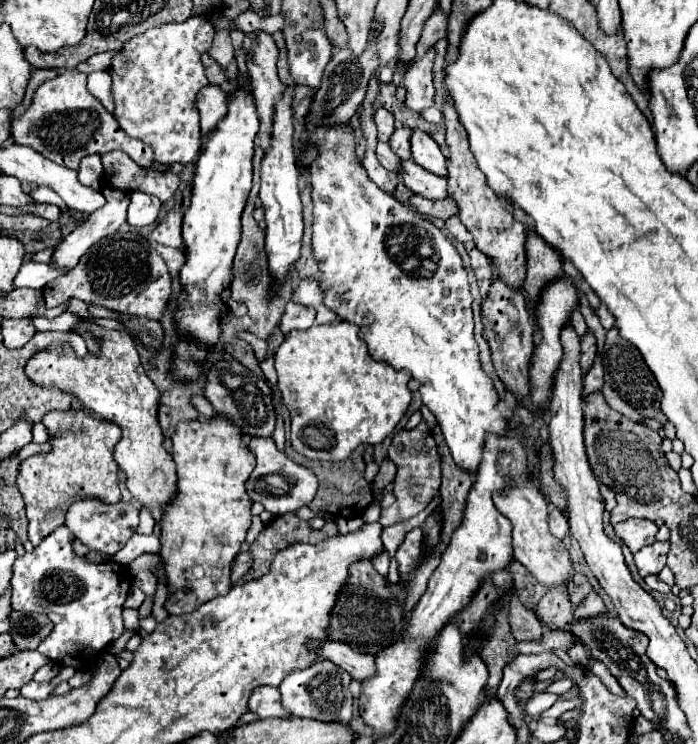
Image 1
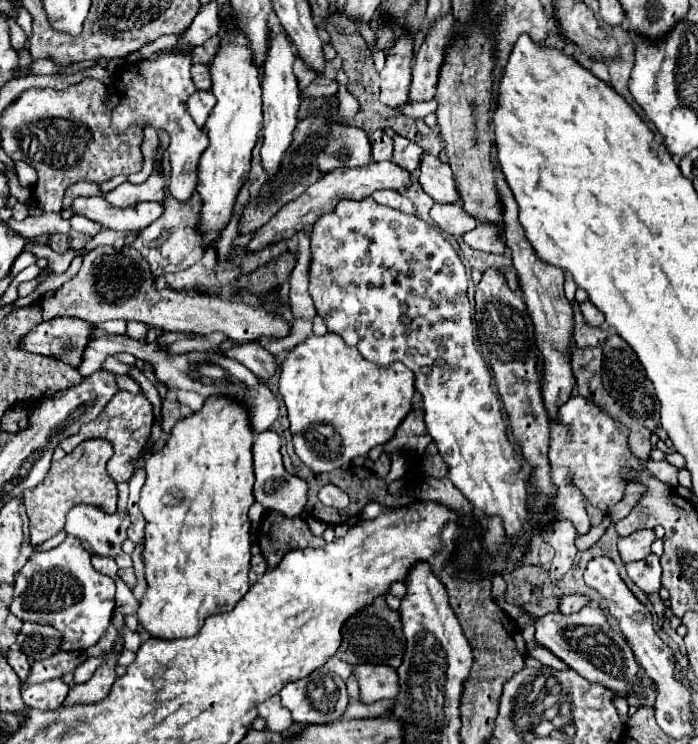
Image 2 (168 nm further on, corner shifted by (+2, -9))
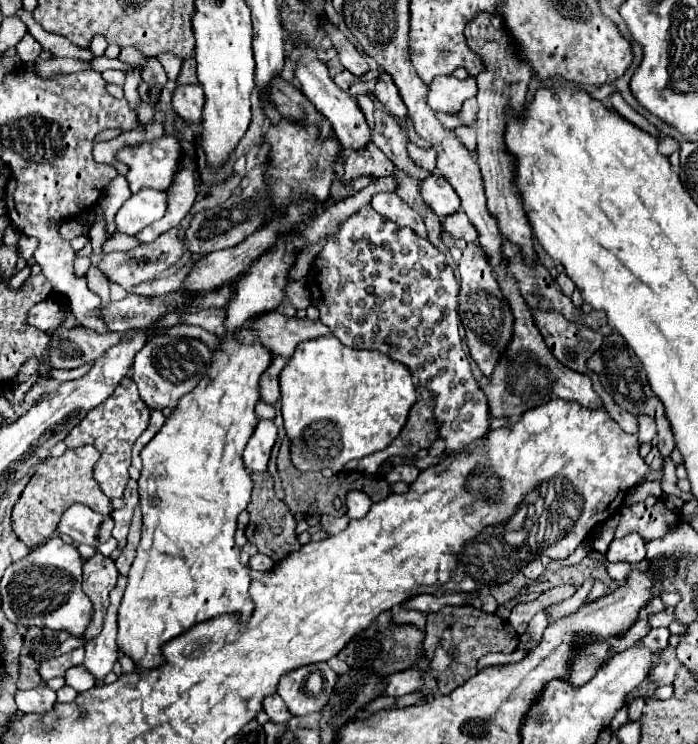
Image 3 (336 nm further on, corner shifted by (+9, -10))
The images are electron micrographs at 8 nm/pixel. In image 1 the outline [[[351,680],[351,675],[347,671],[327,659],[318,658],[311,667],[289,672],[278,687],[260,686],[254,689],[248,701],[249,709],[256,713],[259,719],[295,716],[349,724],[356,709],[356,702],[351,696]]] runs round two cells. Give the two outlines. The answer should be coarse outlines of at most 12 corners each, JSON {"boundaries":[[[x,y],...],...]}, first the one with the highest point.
{"boundaries":[[[327,659],[281,680],[290,716],[349,724],[351,675]],[[260,686],[248,701],[259,719],[287,718],[278,687]]]}

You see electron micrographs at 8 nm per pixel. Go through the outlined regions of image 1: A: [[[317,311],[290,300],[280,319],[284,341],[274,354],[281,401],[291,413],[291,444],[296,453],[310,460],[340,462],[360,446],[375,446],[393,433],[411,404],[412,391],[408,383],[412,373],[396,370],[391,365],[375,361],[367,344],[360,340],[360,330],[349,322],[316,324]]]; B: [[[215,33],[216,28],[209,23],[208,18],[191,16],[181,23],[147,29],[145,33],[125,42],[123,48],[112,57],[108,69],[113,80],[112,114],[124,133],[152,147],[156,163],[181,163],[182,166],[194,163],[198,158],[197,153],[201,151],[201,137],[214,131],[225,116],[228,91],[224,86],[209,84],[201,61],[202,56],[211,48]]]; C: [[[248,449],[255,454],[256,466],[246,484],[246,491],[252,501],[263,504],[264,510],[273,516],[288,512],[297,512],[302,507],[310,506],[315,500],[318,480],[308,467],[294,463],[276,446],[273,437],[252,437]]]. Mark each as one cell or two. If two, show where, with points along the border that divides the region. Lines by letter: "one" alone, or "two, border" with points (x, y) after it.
A: two, border (315, 324), (313, 323), (304, 329), (291, 330), (285, 335)
B: two, border (208, 84), (196, 94), (195, 98), (199, 114), (199, 128), (202, 135)
C: one

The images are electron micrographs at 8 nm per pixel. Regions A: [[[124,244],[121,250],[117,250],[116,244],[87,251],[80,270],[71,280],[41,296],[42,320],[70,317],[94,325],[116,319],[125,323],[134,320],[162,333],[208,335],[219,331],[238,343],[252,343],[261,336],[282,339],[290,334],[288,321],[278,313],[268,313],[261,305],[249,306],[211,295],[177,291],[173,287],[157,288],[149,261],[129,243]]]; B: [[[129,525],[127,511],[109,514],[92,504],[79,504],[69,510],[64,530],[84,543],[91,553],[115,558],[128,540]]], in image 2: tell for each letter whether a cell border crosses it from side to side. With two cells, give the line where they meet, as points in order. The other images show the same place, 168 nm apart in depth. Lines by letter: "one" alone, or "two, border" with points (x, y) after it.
A: one
B: one

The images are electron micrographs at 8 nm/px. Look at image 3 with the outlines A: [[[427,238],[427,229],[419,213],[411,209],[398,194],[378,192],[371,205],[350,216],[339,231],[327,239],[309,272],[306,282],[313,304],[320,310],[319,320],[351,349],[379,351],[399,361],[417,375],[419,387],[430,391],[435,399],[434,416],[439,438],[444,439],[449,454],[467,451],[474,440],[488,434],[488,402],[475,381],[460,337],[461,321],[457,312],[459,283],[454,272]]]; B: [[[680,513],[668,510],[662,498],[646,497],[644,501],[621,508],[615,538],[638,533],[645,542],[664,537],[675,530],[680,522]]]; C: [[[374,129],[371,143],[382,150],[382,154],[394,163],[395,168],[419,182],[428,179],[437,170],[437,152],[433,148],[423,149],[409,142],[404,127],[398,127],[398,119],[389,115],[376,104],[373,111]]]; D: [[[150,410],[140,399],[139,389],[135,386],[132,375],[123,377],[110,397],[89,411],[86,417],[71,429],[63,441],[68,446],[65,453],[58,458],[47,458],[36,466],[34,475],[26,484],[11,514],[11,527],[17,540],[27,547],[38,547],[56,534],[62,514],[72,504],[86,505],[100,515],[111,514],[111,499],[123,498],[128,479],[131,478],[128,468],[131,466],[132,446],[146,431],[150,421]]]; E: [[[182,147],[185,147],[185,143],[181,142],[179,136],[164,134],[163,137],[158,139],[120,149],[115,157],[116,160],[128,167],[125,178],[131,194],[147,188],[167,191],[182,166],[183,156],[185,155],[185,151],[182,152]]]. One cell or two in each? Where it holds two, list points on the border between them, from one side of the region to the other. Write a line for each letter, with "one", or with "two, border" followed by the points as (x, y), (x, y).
A: two, border (370, 206), (386, 218), (393, 220), (399, 226), (408, 226), (418, 235), (426, 238)
B: one
C: two, border (408, 141), (406, 149), (409, 156), (418, 166), (432, 172)
D: two, border (68, 448), (91, 444), (96, 449), (98, 457), (92, 470), (93, 479), (110, 499)
E: one

